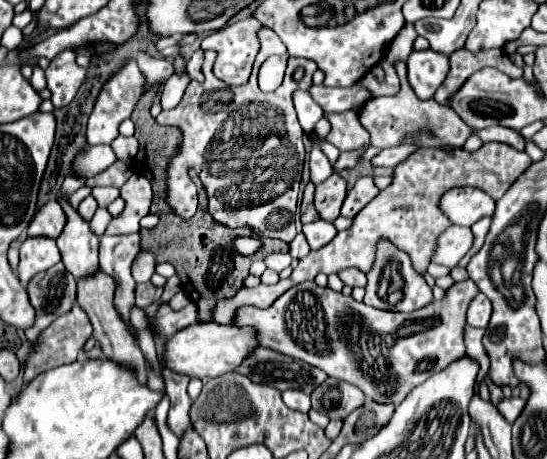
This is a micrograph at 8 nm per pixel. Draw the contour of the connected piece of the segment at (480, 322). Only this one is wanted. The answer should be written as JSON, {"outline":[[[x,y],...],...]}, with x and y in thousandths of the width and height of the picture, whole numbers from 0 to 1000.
{"outline":[[[872,641],[854,675],[854,706],[868,715],[890,715],[898,693],[898,658],[887,641]]]}

